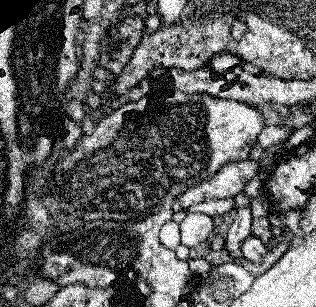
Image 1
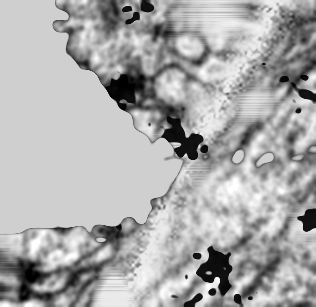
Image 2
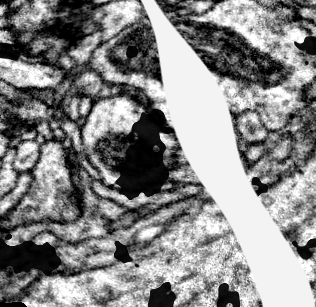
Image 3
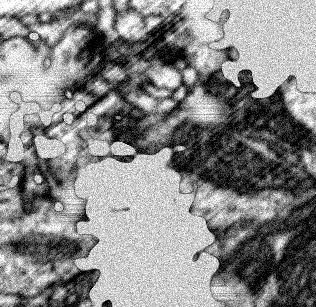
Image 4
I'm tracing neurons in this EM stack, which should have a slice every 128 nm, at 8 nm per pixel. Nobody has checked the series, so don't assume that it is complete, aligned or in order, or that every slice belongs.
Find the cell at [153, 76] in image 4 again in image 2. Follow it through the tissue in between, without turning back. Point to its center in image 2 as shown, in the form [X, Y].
[188, 46]

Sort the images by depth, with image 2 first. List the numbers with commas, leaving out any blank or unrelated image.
2, 3, 1, 4

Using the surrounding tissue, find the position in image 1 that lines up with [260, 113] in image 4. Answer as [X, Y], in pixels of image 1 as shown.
[94, 243]

